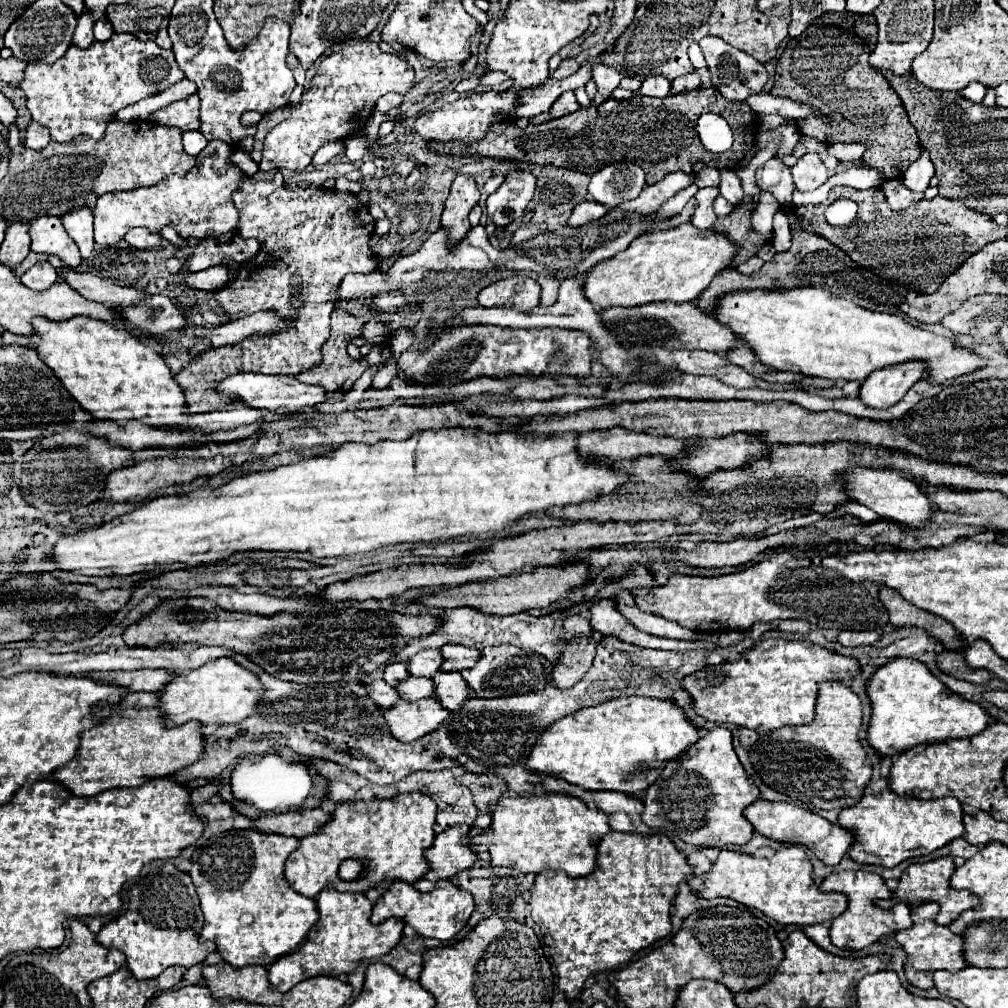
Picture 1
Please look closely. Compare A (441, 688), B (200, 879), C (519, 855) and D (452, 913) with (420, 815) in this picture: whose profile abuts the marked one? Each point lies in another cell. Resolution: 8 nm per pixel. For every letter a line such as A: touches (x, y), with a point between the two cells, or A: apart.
A: apart
B: touches (286, 878)
C: apart
D: touches (402, 880)

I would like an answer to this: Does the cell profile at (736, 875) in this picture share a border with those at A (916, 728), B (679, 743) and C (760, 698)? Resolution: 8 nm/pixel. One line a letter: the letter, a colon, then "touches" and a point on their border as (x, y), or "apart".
A: apart
B: apart
C: apart

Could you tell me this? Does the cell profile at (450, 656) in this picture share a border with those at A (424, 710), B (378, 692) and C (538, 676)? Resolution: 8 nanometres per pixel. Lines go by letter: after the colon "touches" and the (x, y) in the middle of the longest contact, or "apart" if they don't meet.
A: apart
B: apart
C: touches (474, 664)

